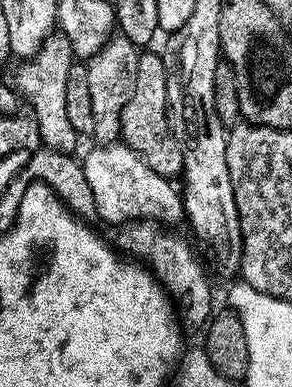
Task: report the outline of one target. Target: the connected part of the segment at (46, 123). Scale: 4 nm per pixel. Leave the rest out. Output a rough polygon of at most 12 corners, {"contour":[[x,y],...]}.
{"contour":[[54,34],[17,68],[42,145],[72,153],[67,37]]}

